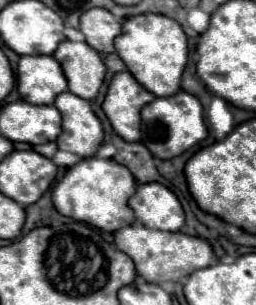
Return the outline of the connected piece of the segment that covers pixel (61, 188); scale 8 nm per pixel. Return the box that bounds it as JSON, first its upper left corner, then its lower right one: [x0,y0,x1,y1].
[53,156,137,232]

